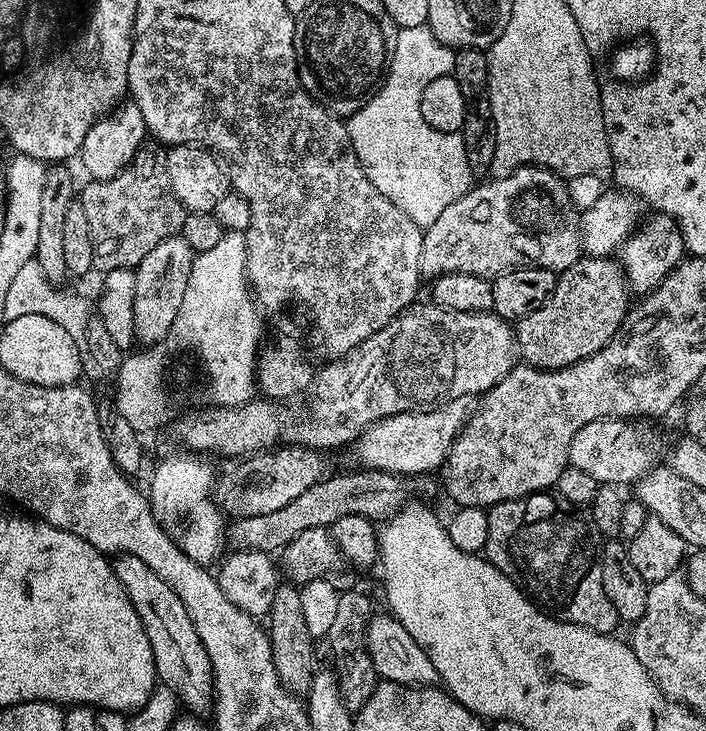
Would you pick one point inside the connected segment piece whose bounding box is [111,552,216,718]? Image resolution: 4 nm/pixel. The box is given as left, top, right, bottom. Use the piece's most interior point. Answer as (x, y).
(181, 662)

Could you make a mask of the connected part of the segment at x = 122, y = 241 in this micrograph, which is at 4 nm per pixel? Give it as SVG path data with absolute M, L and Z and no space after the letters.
M145 142L134 154L132 161L103 178L92 178L84 189L79 189L78 203L82 206L82 214L86 214L86 222L90 222L90 234L94 242L93 269L100 274L107 274L119 268L136 269L142 258L150 253L158 243L177 235L184 225L186 215L182 202L174 198L174 190L170 190L170 173L166 170L168 148L159 142Z

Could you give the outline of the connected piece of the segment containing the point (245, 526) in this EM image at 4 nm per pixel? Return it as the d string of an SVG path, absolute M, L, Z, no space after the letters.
M359 471L348 472L345 476L327 475L314 486L310 486L310 490L298 494L298 498L282 506L282 510L274 510L274 514L233 519L226 528L227 547L238 552L276 554L299 536L302 530L314 527L331 529L332 524L338 522L338 518L346 518L346 514L358 514L373 522L383 522L409 503L409 481L405 477L394 472Z

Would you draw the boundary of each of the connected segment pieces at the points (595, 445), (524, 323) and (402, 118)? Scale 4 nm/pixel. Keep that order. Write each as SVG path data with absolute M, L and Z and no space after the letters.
M624 418L586 422L586 426L582 426L584 432L578 430L580 436L574 434L573 440L576 444L570 442L567 463L571 464L573 460L576 460L571 467L590 474L590 478L594 478L597 485L635 485L637 479L644 473L651 472L657 463L656 444L652 441L651 434L643 432L636 424L639 423L629 422Z
M581 255L566 271L556 277L556 285L550 298L538 310L526 314L515 321L514 335L519 359L533 368L565 368L574 362L582 362L582 358L590 358L590 354L598 354L616 331L622 326L624 316L630 307L630 289L624 274L615 259L607 256Z
M410 26L401 28L396 34L396 45L392 51L392 59L388 62L388 70L380 89L352 116L347 117L346 123L350 142L354 146L354 154L358 154L358 162L370 182L374 182L374 190L378 194L386 194L410 222L414 222L420 228L429 228L450 202L458 202L473 187L474 174L470 170L470 162L466 158L466 146L464 137L460 132L439 132L434 130L422 118L420 99L422 90L434 82L434 78L453 75L456 66L456 52L447 48L428 28L422 26Z

